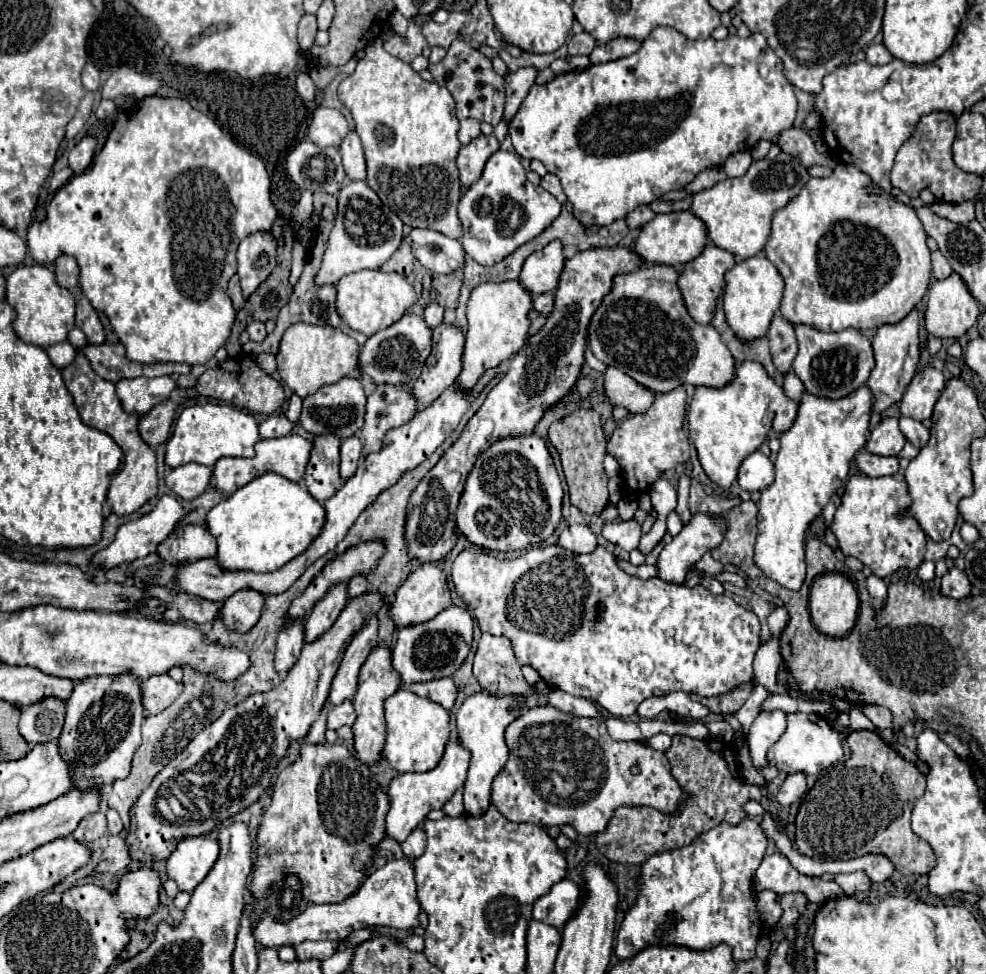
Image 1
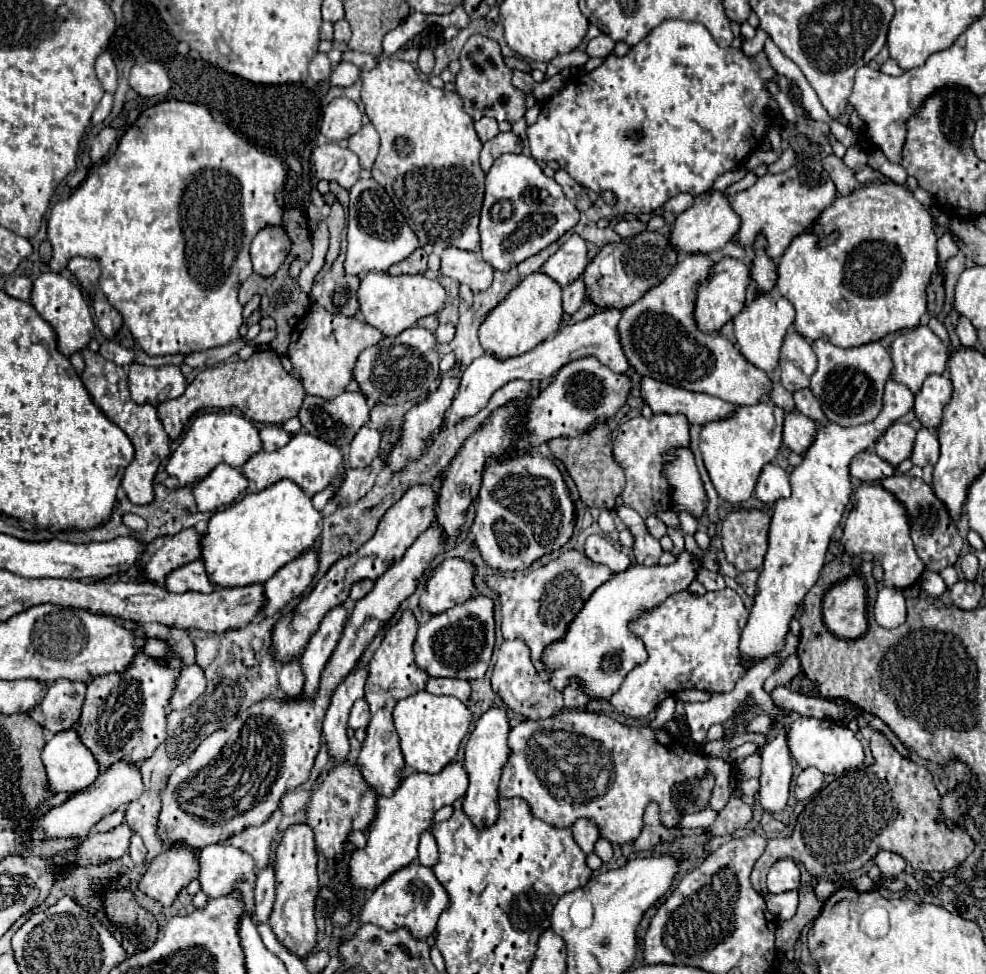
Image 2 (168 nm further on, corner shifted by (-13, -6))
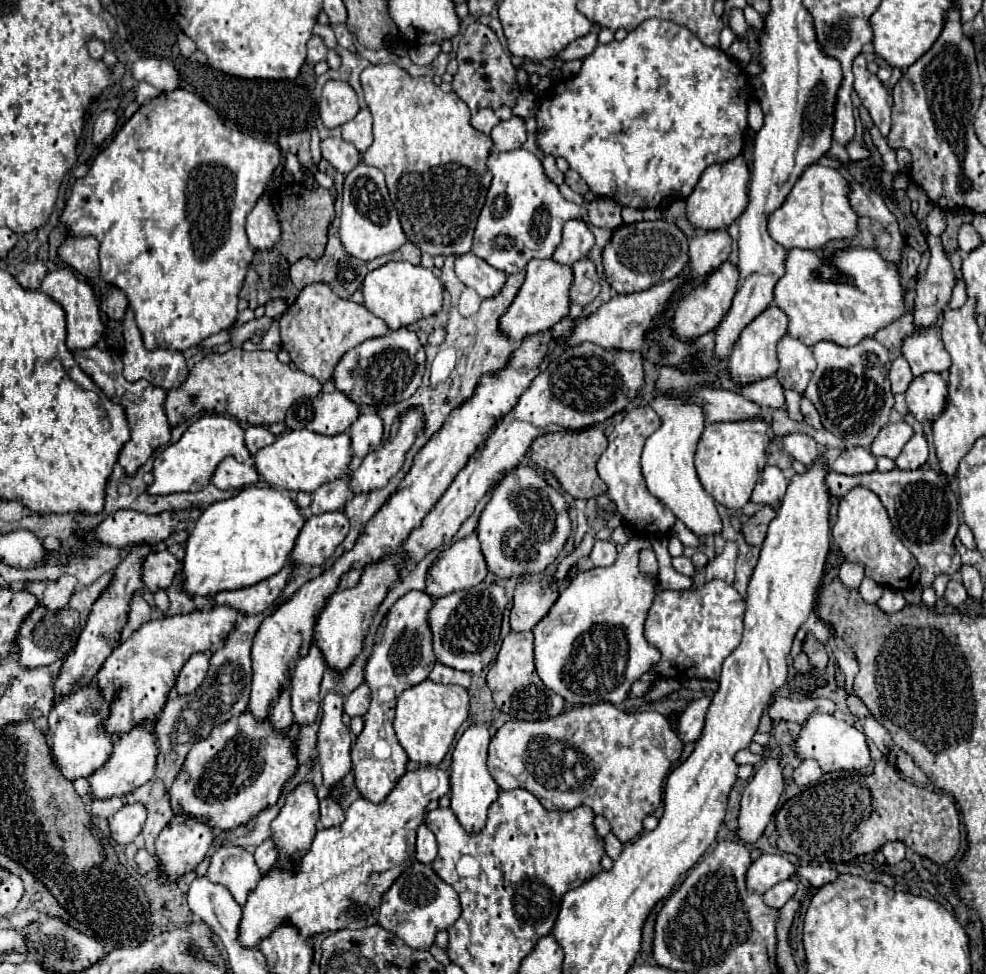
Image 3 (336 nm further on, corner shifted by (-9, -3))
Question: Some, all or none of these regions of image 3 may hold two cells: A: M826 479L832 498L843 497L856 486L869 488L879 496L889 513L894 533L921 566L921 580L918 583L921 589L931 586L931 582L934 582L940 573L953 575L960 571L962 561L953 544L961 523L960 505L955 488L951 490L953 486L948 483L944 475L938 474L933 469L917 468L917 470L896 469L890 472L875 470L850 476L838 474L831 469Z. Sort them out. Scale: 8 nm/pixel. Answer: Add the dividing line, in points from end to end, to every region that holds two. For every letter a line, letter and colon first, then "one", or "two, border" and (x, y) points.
A: one

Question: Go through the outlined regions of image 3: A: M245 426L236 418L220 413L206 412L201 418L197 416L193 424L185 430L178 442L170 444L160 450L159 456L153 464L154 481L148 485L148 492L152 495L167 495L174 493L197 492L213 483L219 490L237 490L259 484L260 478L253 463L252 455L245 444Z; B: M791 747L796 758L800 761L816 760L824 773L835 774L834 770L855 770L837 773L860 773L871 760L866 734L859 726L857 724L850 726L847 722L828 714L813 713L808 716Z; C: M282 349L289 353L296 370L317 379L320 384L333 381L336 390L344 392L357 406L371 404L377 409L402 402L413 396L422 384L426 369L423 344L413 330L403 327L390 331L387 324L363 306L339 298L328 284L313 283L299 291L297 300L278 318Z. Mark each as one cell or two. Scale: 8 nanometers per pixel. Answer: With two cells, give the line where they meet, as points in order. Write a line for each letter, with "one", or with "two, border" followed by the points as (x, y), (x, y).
A: two, border (250, 462), (238, 461), (229, 455), (216, 466), (209, 478), (210, 482)
B: one
C: two, border (390, 331), (362, 341), (351, 348), (336, 363), (332, 373), (332, 380)

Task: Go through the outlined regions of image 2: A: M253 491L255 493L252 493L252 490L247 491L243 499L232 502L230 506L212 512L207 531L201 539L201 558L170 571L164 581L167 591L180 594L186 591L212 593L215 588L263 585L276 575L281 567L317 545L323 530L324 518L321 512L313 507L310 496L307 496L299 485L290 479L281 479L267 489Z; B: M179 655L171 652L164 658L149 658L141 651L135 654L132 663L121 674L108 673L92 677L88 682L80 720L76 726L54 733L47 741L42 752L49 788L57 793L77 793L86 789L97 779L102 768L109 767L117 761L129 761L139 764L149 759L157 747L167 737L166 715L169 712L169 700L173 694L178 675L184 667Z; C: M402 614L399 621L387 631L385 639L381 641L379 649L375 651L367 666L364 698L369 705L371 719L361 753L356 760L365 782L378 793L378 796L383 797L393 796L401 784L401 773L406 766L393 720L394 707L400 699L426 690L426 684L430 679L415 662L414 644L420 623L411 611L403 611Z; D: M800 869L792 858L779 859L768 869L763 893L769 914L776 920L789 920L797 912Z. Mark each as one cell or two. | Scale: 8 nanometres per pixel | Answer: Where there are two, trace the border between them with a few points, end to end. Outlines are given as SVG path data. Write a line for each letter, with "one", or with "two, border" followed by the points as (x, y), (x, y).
A: two, border (199, 560), (203, 564), (208, 579), (216, 587)
B: two, border (77, 725), (77, 733), (80, 740), (89, 749), (101, 768)
C: one
D: two, border (797, 890), (791, 889), (778, 893), (765, 892)

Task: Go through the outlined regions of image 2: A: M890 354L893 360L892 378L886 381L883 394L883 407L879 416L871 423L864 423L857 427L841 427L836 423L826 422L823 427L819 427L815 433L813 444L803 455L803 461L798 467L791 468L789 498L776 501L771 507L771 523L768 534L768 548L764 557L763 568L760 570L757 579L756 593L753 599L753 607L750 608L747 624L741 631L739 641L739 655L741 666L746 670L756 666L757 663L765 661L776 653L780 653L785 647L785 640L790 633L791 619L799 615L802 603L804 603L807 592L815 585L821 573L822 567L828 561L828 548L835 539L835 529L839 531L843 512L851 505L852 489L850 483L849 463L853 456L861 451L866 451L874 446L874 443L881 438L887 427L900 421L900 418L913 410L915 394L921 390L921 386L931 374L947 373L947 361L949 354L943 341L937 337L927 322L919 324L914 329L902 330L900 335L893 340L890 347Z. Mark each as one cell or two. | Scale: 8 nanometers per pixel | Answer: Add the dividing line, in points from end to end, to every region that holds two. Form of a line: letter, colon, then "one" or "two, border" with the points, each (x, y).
A: two, border (892, 378), (902, 382), (914, 394)

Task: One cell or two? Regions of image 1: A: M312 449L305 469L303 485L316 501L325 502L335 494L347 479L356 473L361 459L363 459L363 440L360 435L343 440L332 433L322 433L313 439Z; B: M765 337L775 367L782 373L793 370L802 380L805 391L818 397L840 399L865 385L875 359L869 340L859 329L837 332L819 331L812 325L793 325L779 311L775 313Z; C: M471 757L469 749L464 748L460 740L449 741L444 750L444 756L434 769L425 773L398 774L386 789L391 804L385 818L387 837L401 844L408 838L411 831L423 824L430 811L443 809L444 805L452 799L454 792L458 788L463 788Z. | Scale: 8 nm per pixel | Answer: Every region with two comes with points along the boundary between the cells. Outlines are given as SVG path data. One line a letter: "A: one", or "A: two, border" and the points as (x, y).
A: two, border (342, 439), (339, 446), (338, 471), (343, 482)
B: two, border (795, 325), (794, 333), (797, 342), (797, 352), (791, 362), (791, 369)
C: one

